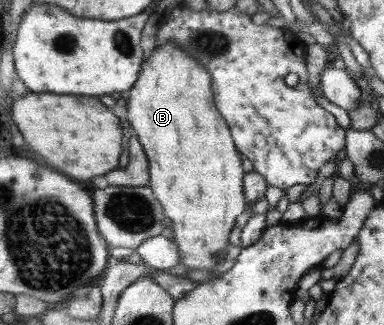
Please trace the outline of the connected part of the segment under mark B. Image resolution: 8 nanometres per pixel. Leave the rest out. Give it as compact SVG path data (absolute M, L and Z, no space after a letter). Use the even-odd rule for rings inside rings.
M169 40L154 48L152 55L142 63L137 82L125 95L123 104L130 128L141 142L148 159L150 189L164 214L173 222L173 241L178 247L180 263L190 267L189 271L211 271L217 263L223 263L229 233L235 227L235 219L245 212L248 202L244 195L245 172L241 168L241 155L229 127L213 103L209 73Z

